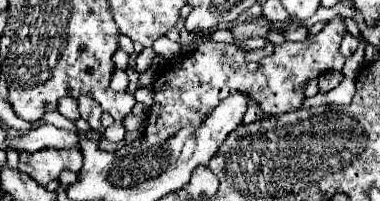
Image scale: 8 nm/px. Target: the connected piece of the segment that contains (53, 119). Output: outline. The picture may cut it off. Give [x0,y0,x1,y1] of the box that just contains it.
[38,111,76,131]

